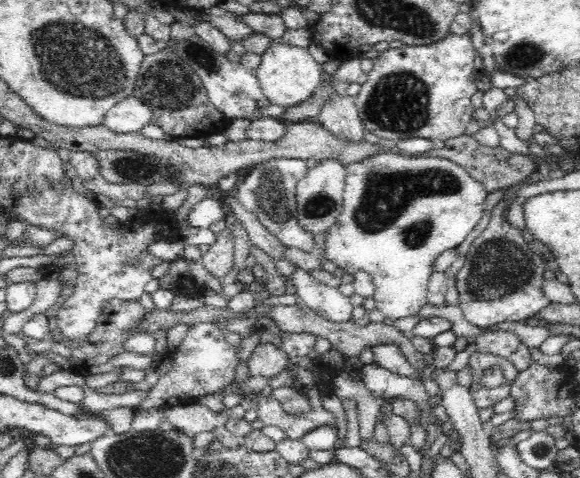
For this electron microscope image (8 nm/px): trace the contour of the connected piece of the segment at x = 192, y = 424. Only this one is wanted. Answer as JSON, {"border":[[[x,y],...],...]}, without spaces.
{"border":[[[196,403],[164,409],[161,422],[169,422],[174,429],[194,437],[198,433],[212,431],[218,426],[223,426],[228,419],[223,413],[213,412],[208,407]]]}

